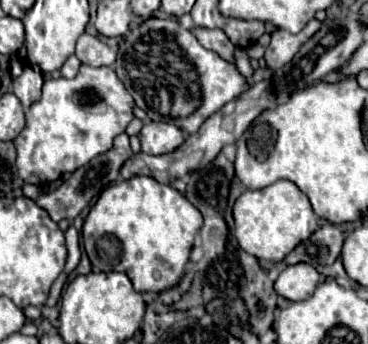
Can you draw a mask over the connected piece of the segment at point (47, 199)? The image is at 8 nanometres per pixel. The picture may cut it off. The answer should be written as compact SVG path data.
M118 134L118 136L114 138L114 146L112 146L108 152L96 156L96 158L90 160L86 166L82 166L82 168L78 168L76 172L72 172L72 174L66 178L66 182L64 182L60 188L56 188L54 192L48 192L48 194L38 196L36 204L38 204L40 208L44 208L54 222L60 222L62 218L74 220L94 198L98 198L98 194L100 194L102 190L106 190L108 186L112 186L112 184L118 180L120 166L122 166L130 156L132 156L132 148L130 148L130 142L128 142L128 134Z

